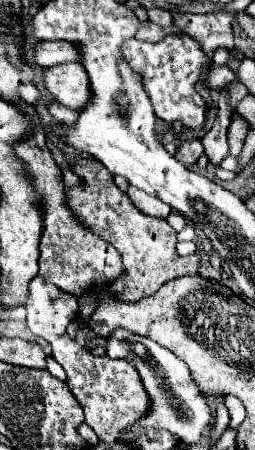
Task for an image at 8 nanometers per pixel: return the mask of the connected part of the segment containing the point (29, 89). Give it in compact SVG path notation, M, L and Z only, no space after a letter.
M22 85L22 87L18 89L18 97L20 97L24 103L34 103L34 101L38 101L40 93L38 93L38 89L36 89L34 85Z

